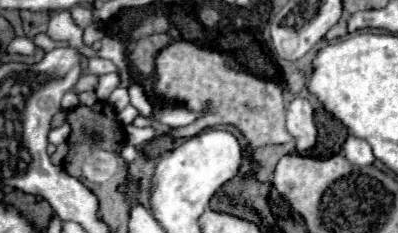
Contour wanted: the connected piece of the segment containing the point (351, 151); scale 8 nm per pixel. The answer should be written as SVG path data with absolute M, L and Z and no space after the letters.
M352 135L346 139L342 153L354 165L372 165L376 161L372 147L364 139L358 139L358 137L352 137Z

